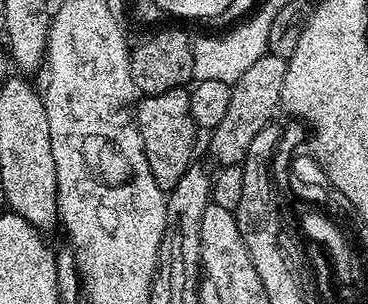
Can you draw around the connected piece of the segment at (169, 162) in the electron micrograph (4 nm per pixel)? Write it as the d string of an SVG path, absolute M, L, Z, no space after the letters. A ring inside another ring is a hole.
M183 87L170 89L166 93L145 95L137 102L135 108L138 133L142 137L142 145L146 149L146 161L150 161L150 173L154 173L154 181L165 193L170 193L178 181L182 181L182 173L193 166L192 150L196 147L198 128L190 117L190 97Z

